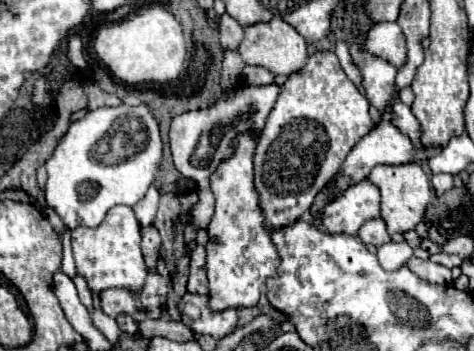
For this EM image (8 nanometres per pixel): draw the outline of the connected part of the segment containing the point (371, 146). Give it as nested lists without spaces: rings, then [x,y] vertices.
[[[386,108],[386,110],[380,112],[380,122],[378,122],[378,124],[350,150],[350,154],[346,156],[346,160],[344,160],[344,164],[342,164],[342,170],[340,170],[338,176],[334,178],[336,190],[344,190],[344,188],[348,188],[350,184],[356,184],[356,182],[364,180],[364,178],[370,174],[370,170],[372,170],[374,166],[378,166],[378,164],[408,164],[408,162],[412,162],[412,160],[422,162],[438,155],[441,151],[442,148],[438,147],[423,150],[414,148],[412,140],[410,140],[404,132],[400,132],[398,126],[392,124],[392,112]]]

